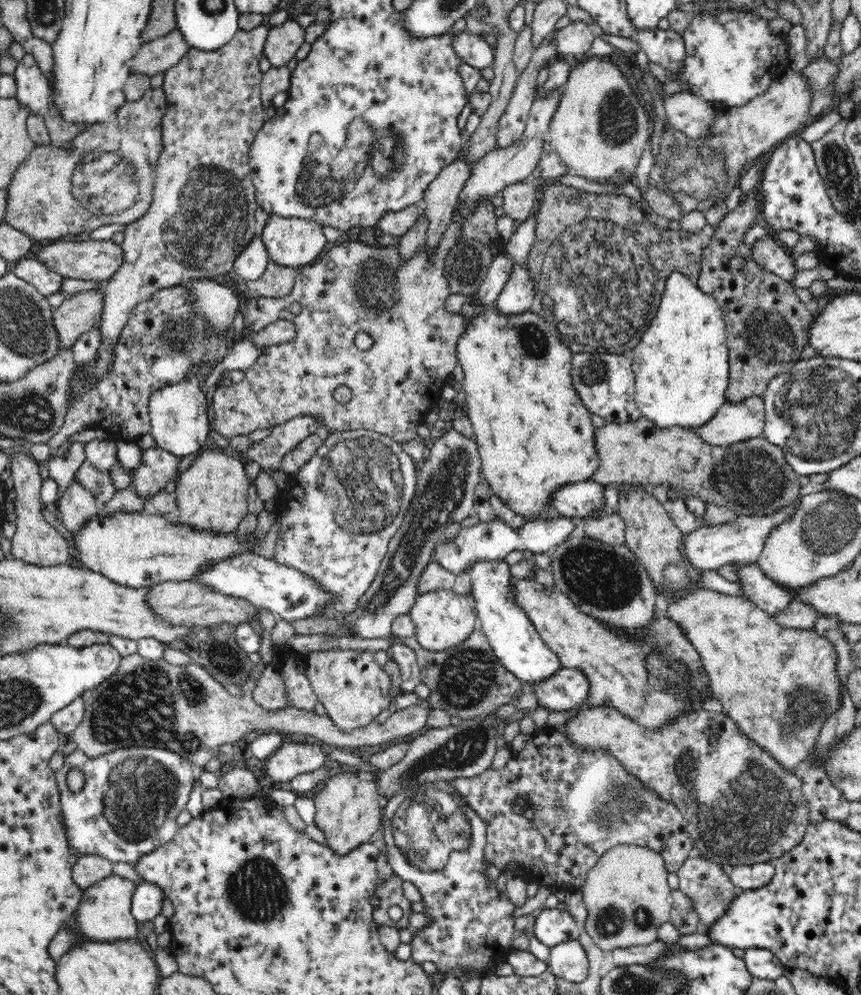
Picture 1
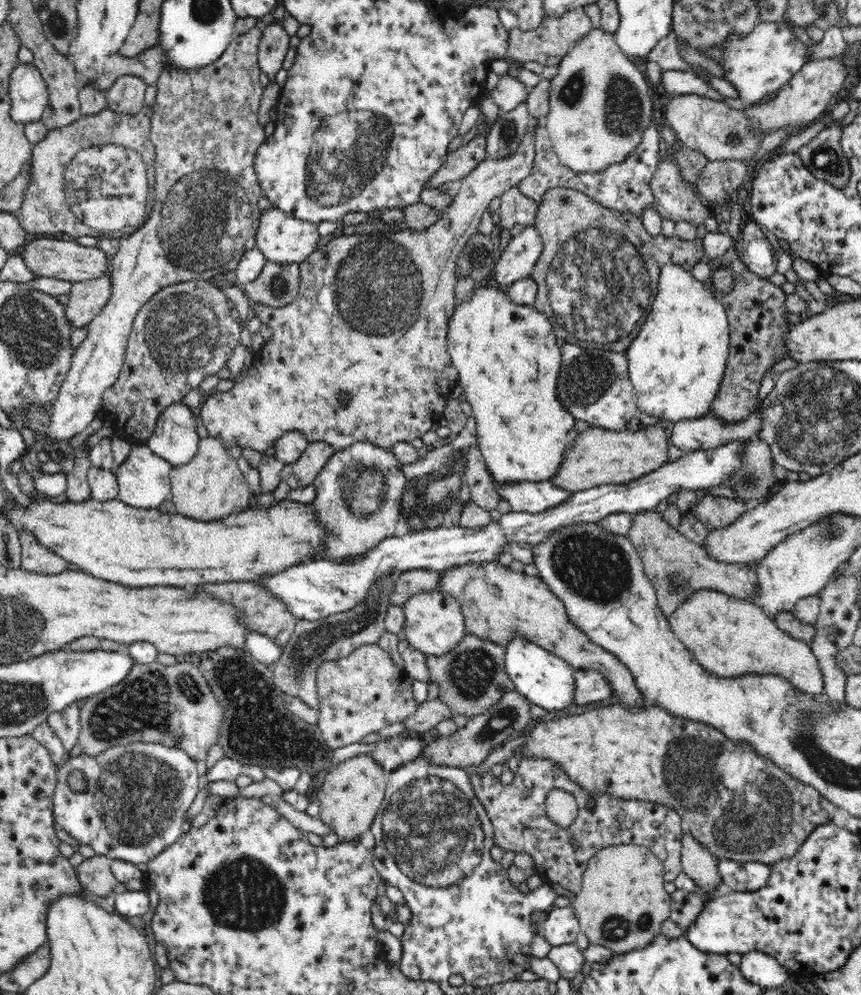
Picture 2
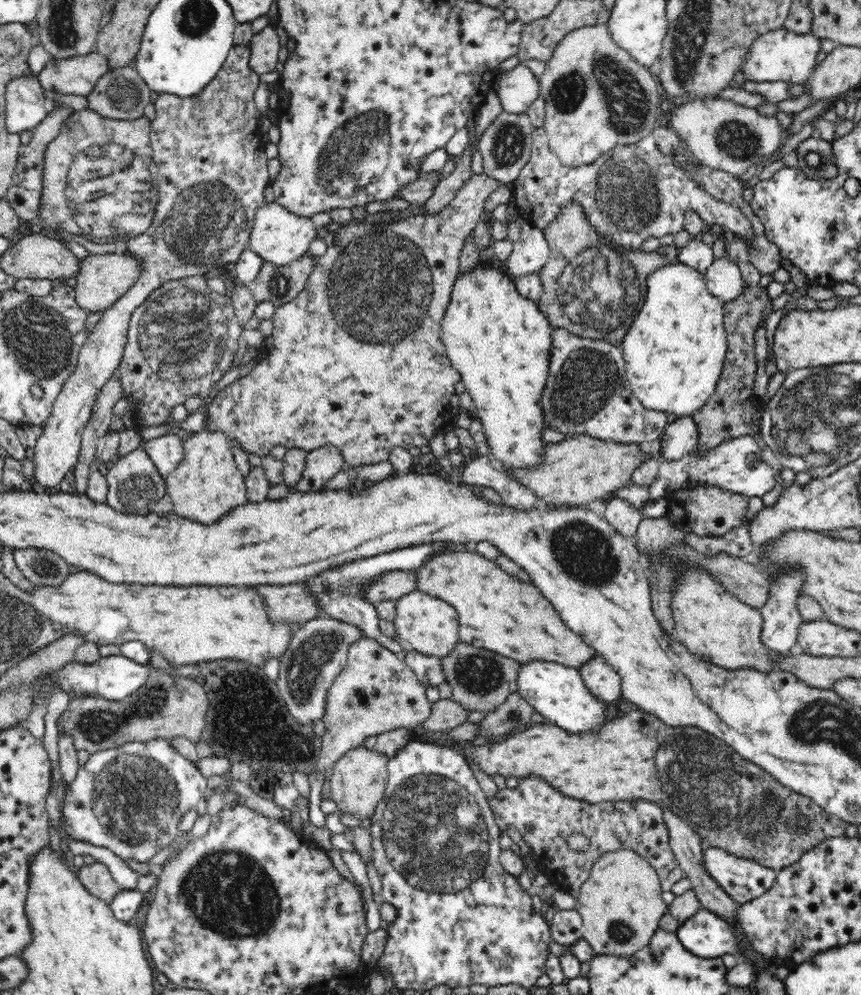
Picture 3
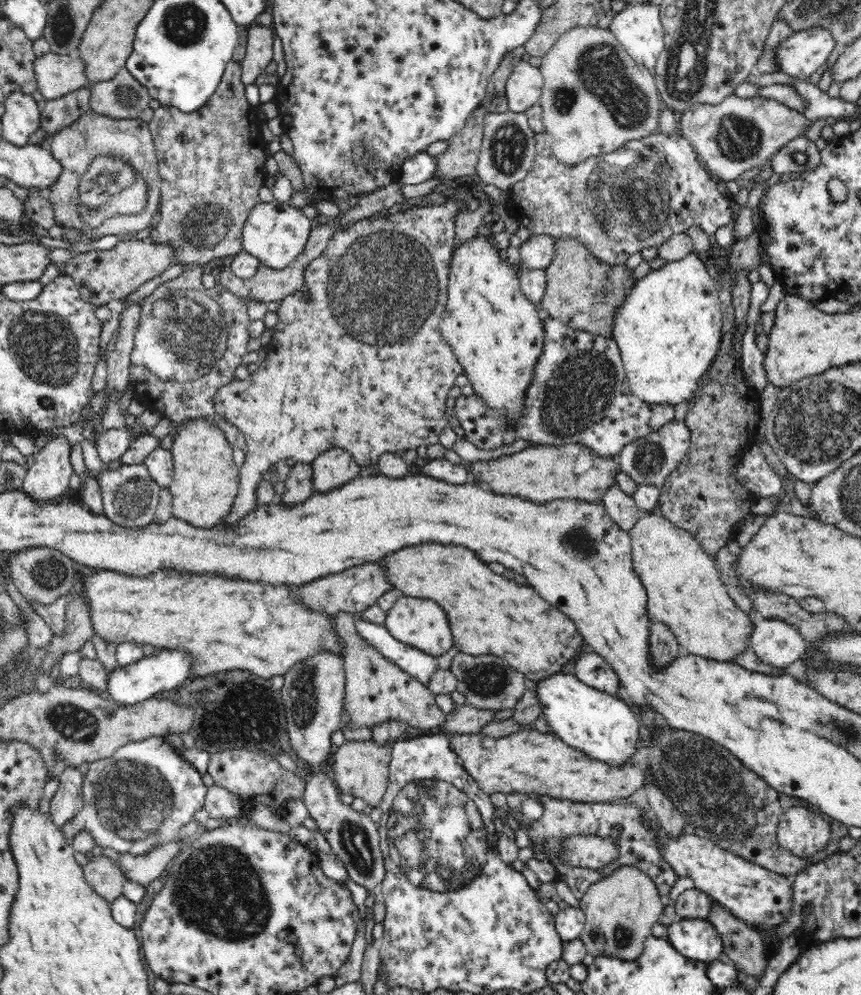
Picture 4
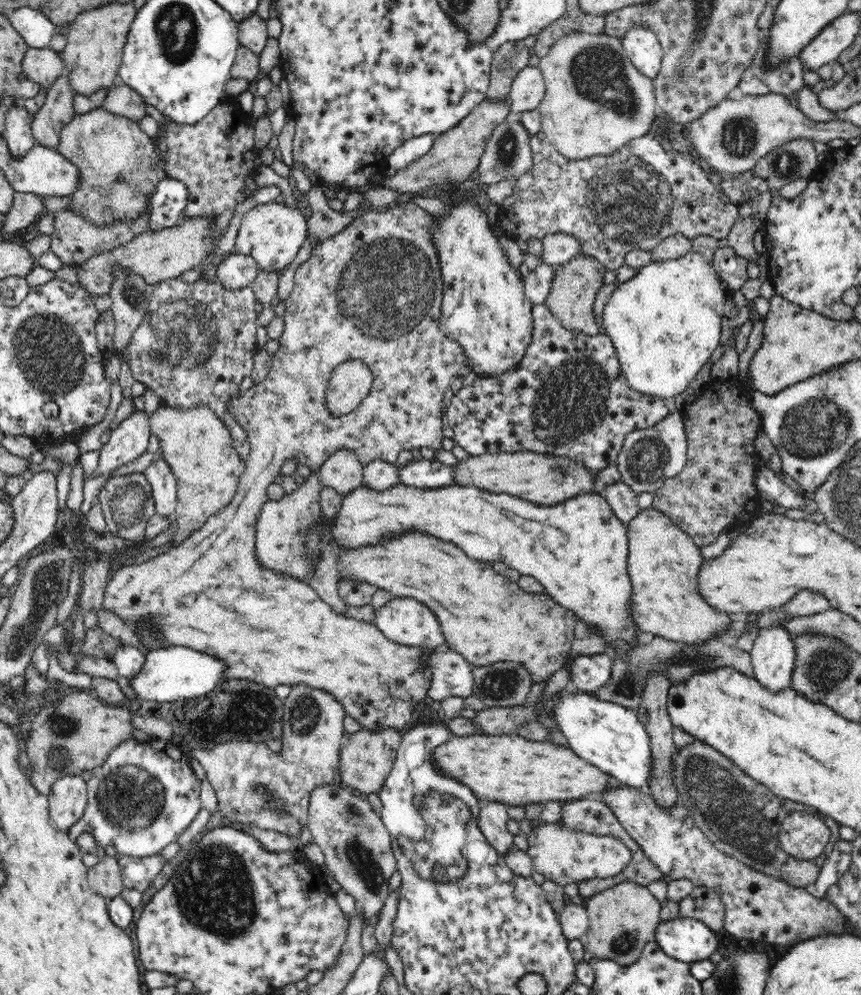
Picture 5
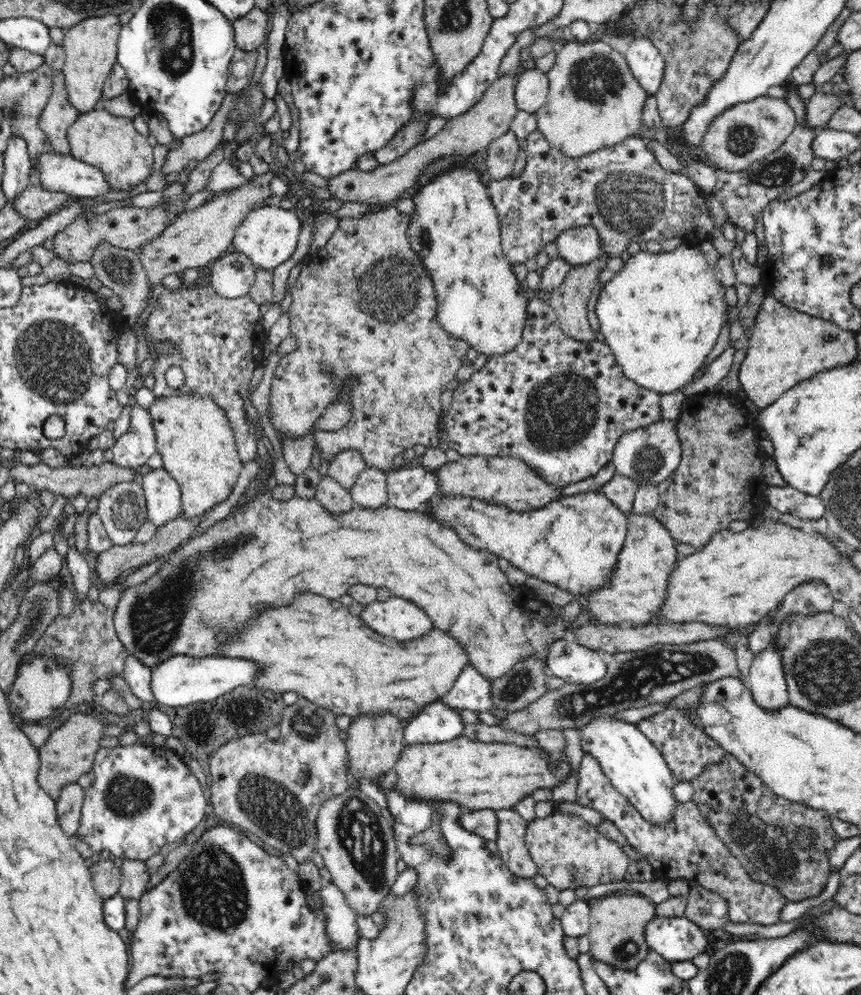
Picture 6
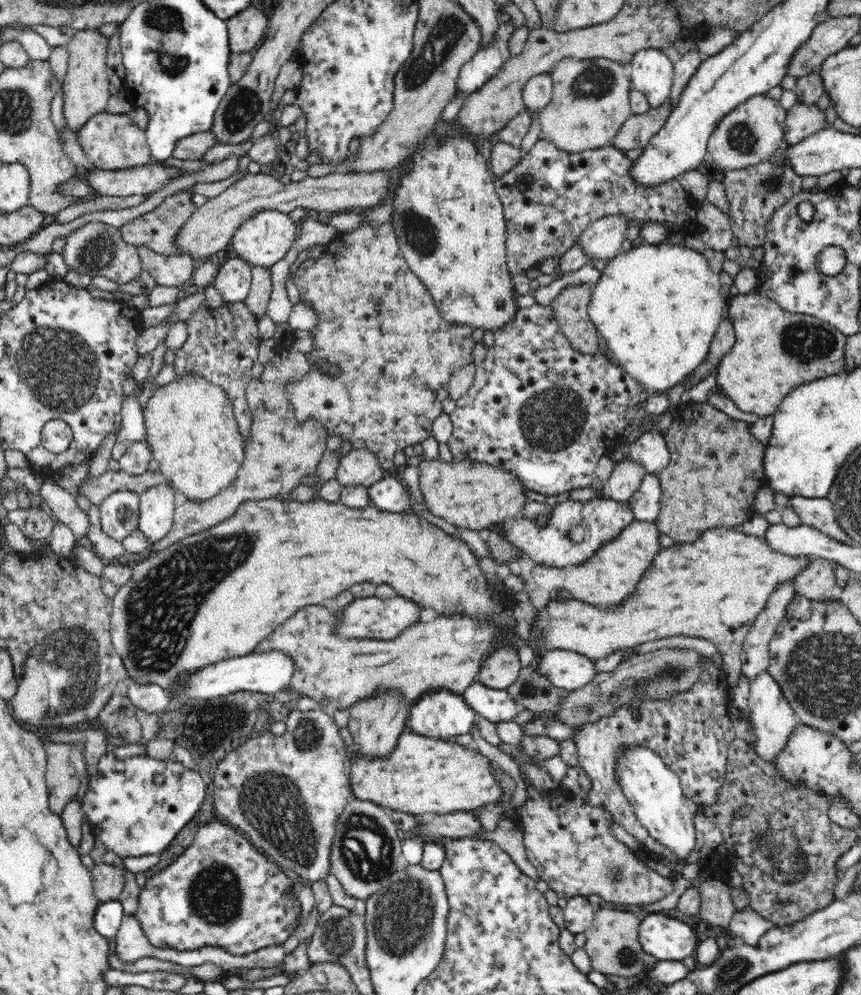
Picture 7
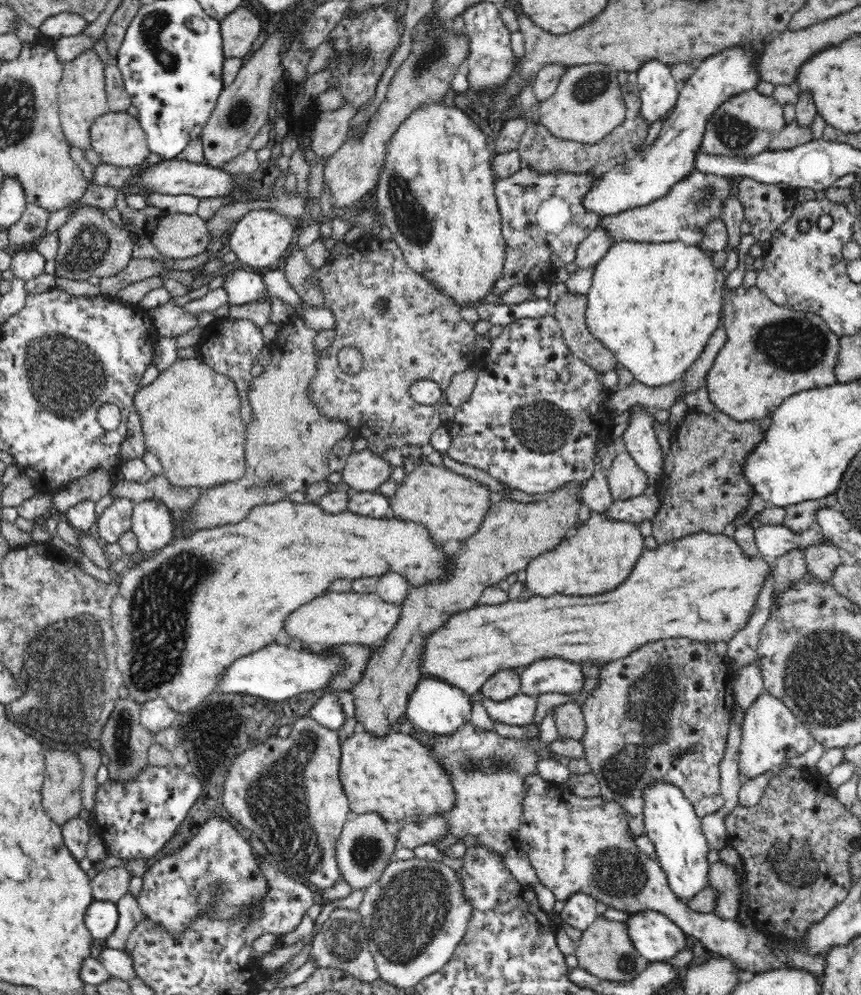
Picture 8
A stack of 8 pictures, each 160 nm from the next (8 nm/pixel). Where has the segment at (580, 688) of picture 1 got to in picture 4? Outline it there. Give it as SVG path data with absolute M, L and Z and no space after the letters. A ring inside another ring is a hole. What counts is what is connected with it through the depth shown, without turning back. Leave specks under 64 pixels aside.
M586 652L575 662L574 675L578 680L587 686L608 693L617 695L621 688L619 676L606 662L606 659L597 652Z

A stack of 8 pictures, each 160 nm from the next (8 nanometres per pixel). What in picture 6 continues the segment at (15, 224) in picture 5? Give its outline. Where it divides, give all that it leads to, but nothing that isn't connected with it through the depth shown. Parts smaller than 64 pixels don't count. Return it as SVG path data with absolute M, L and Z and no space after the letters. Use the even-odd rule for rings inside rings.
M39 183L26 187L13 201L14 209L33 224L50 216L52 210L63 208L74 198L63 192L46 190Z

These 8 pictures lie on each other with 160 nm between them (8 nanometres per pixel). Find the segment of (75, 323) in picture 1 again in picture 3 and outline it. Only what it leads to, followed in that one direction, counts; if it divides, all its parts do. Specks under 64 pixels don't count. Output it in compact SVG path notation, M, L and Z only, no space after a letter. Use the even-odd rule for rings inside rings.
M122 246L112 253L92 253L78 260L78 270L76 270L75 275L76 302L89 312L103 312L135 285L142 271L143 264L141 264L141 260Z

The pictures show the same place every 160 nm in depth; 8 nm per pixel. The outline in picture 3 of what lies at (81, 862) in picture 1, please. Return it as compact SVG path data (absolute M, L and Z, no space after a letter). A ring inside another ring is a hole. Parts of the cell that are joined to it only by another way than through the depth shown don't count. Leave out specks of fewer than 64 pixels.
M100 861L91 865L84 864L82 867L76 868L76 873L88 893L105 901L108 905L121 892L120 886L114 880L110 869Z

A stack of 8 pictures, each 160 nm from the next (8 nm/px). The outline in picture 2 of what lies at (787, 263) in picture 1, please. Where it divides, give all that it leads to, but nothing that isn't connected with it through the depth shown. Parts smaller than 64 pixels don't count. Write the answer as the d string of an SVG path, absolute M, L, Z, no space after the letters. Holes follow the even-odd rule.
M749 216L745 219L744 227L740 231L742 237L740 251L743 262L752 272L763 278L772 276L776 272L779 252L772 247Z

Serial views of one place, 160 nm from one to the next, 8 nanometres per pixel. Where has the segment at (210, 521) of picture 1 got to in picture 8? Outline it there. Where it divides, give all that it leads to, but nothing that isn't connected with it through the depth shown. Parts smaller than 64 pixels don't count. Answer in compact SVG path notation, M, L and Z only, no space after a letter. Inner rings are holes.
M199 354L177 357L150 384L138 388L132 404L140 418L146 449L159 458L162 475L170 484L184 490L189 487L209 489L244 477L248 428L241 420L241 398L236 383L212 370Z

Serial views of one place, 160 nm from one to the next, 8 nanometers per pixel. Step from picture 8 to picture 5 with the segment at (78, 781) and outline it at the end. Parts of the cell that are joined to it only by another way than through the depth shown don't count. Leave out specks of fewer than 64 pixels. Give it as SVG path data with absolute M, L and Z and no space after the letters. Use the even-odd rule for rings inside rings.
M89 691L74 692L66 698L45 702L45 707L31 717L28 738L24 744L31 783L43 795L47 795L60 776L78 775L100 766L110 750L131 738L132 715L126 708L100 701Z

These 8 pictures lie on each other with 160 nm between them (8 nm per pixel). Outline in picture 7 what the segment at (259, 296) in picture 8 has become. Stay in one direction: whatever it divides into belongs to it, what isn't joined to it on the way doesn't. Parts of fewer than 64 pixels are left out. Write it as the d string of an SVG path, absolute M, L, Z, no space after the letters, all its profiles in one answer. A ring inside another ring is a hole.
M235 256L222 265L212 284L226 303L235 303L243 302L248 296L251 282L250 264Z

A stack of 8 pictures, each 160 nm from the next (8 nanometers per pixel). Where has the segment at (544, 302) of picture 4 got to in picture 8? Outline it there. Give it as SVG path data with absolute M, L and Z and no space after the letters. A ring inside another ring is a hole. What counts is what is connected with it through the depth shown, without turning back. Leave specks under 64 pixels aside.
M568 292L561 293L553 304L552 315L561 326L565 346L598 373L616 372L620 366L616 357L588 330L585 321L586 307L586 295Z

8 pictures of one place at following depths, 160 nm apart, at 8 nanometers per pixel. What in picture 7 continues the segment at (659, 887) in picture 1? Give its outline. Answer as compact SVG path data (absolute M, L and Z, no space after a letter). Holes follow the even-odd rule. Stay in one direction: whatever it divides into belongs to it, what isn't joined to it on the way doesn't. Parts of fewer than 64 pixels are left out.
M601 908L594 916L593 924L584 934L586 941L584 951L590 958L594 971L601 972L609 977L630 978L646 971L645 965L649 956L644 953L643 946L638 941L641 915L633 909L618 912L610 908Z

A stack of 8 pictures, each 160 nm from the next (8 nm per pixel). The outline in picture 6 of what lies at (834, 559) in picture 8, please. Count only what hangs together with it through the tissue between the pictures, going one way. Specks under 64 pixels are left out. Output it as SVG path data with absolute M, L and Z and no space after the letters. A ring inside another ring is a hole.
M808 580L794 587L782 600L776 624L791 614L811 615L837 608L830 588L821 580Z

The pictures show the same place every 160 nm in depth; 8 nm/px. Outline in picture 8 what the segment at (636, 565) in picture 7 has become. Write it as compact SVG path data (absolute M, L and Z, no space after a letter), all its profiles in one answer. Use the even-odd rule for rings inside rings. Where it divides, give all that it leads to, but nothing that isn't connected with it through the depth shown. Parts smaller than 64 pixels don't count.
M591 511L590 517L564 538L552 551L544 552L528 562L523 573L530 594L549 597L553 594L594 596L614 590L632 572L644 548L638 525L608 518L605 513Z

